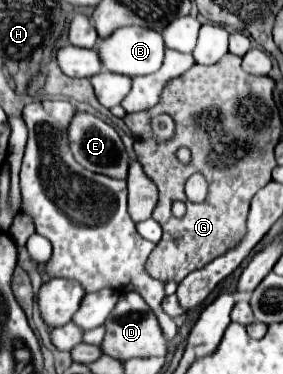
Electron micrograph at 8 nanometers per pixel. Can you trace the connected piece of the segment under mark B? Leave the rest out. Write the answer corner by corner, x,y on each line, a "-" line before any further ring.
122,27
112,33
112,37
104,37
98,41
96,51
102,61
102,71
110,73
120,73
126,77
138,77
138,75
148,75
160,69
162,59
164,59
164,41
162,35
154,29
142,29
142,27

